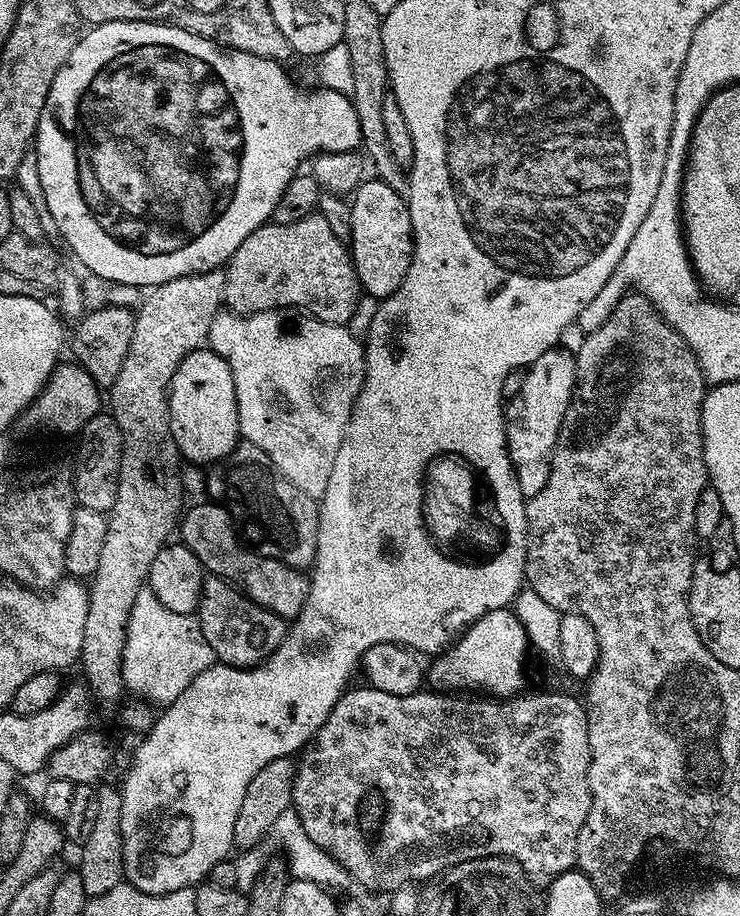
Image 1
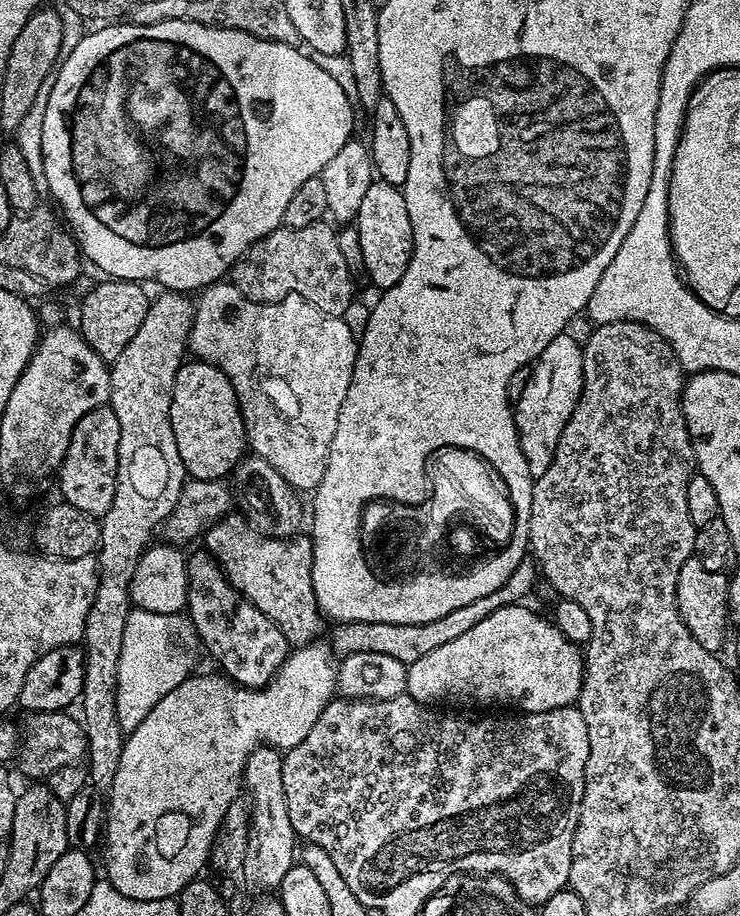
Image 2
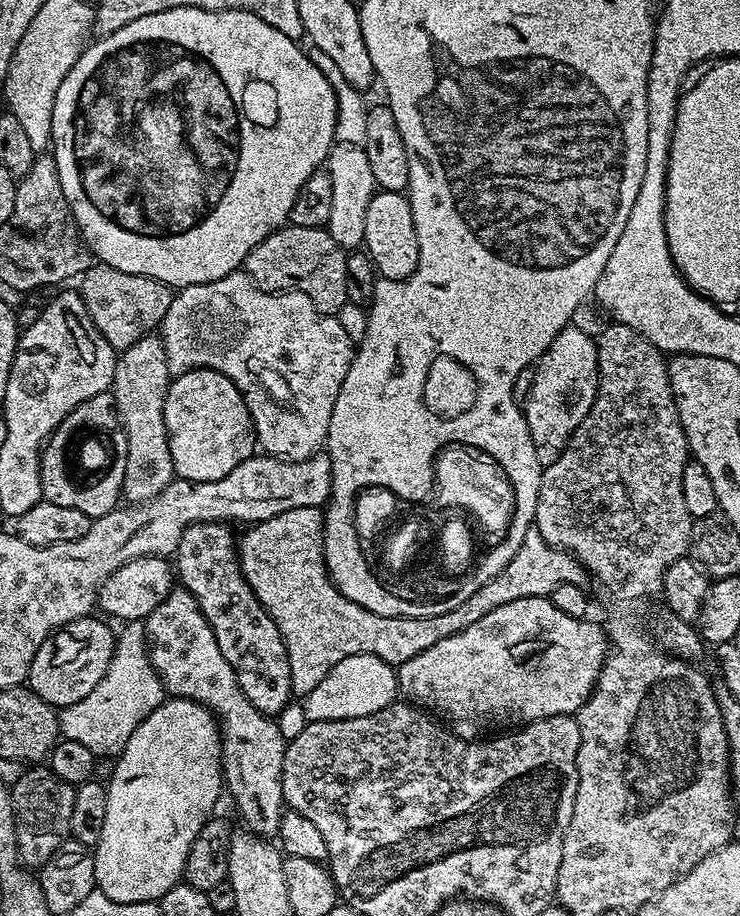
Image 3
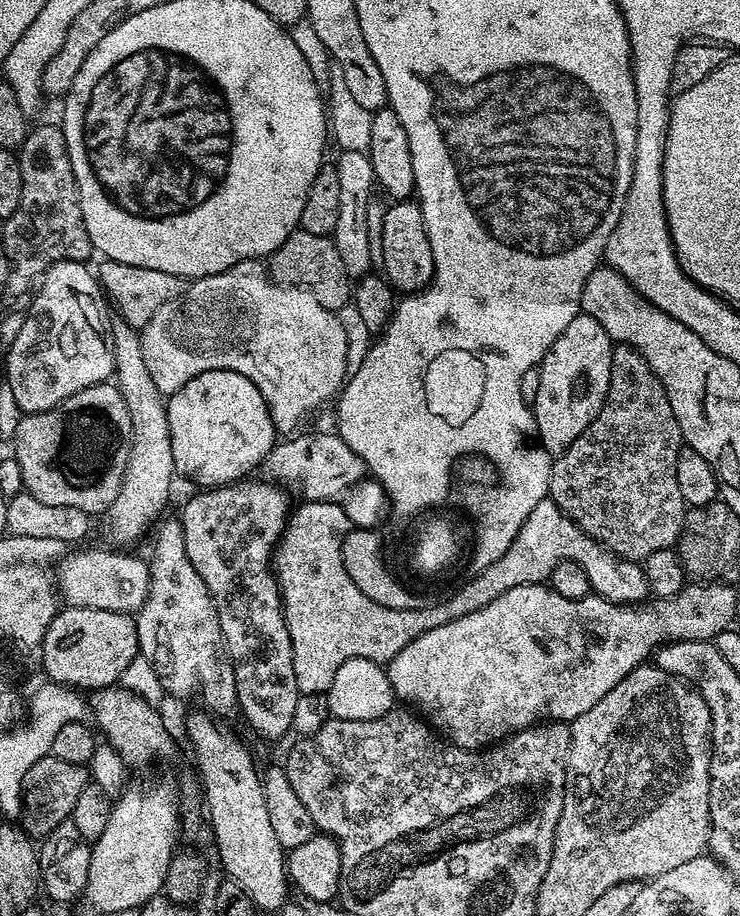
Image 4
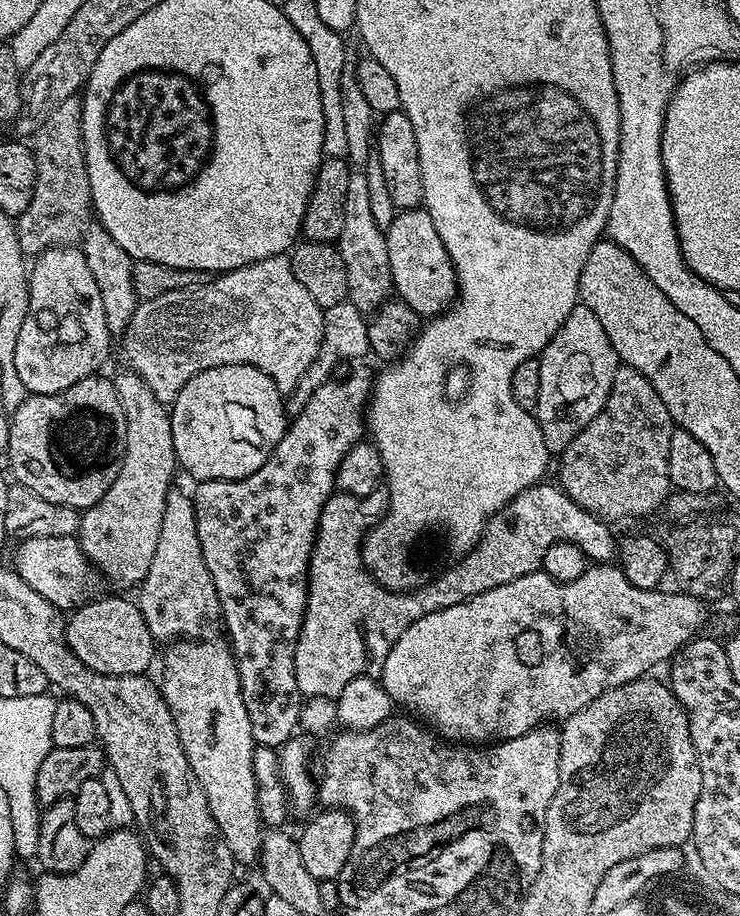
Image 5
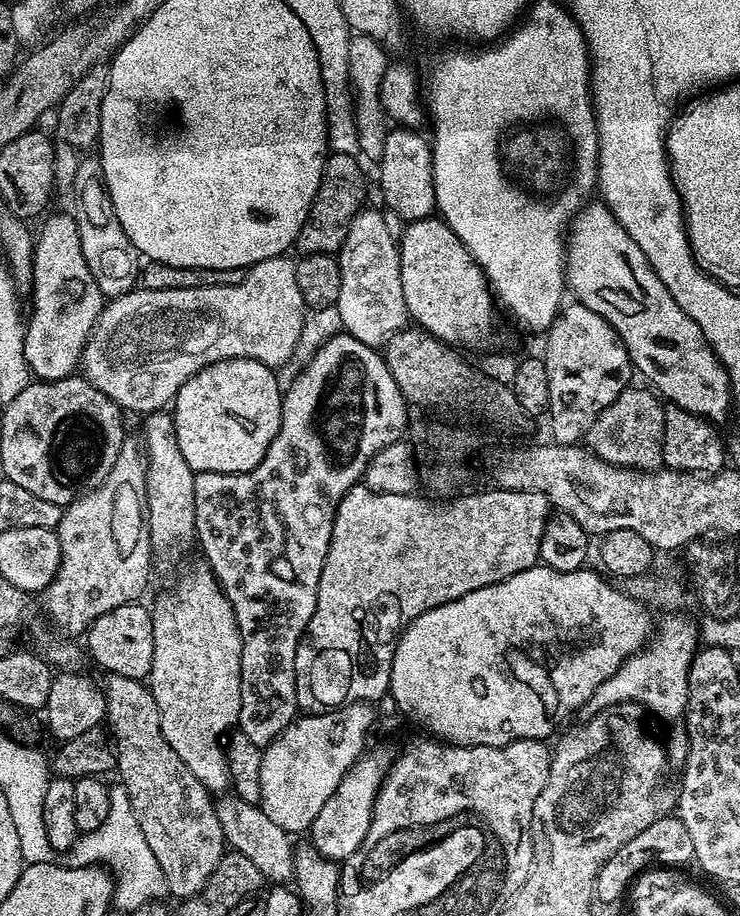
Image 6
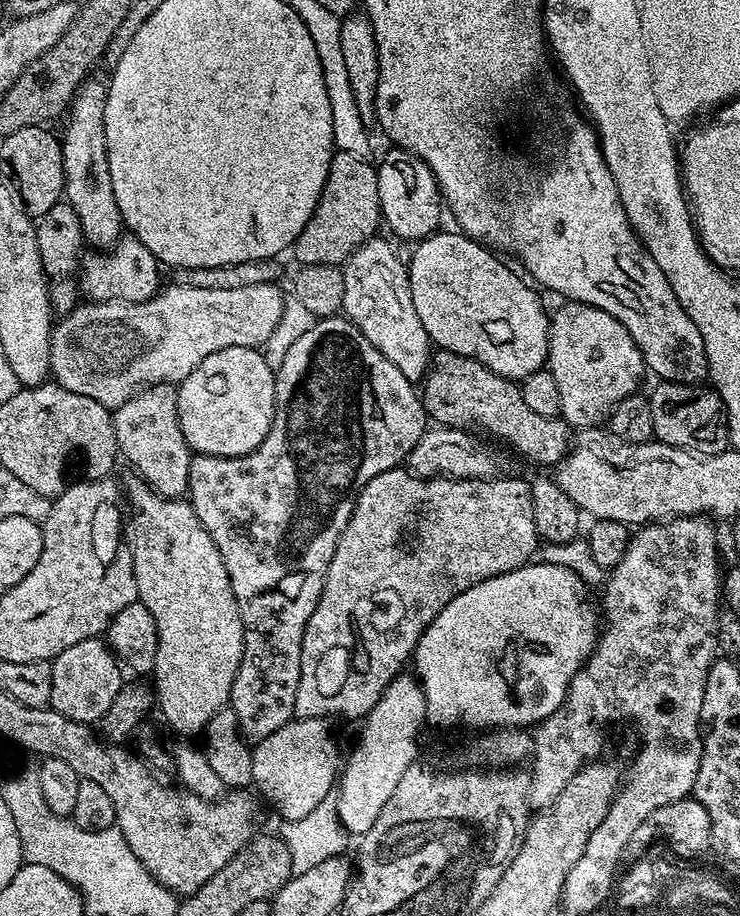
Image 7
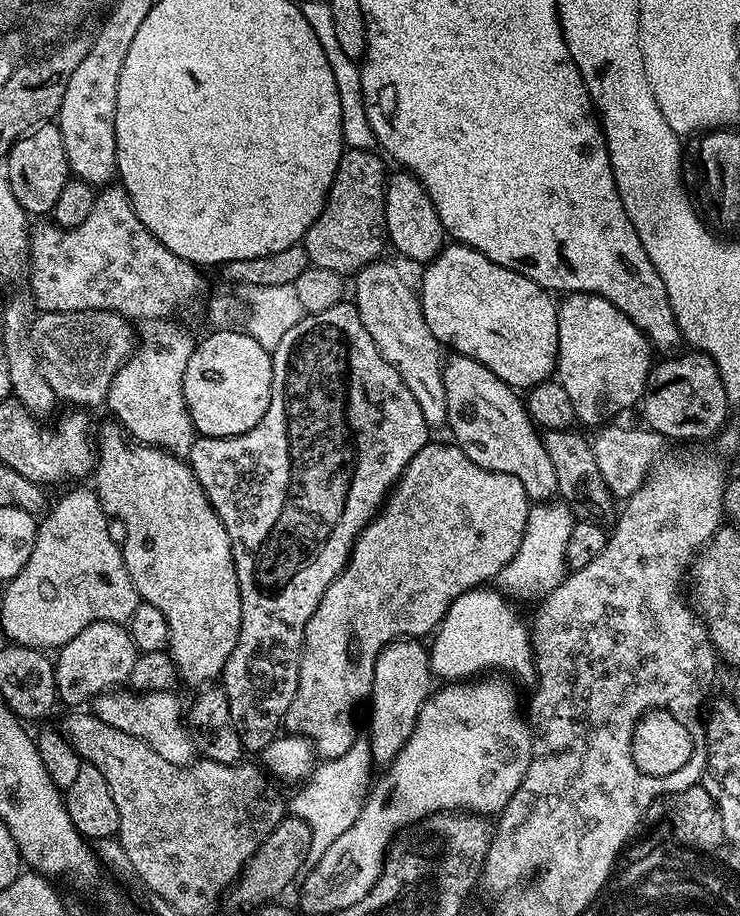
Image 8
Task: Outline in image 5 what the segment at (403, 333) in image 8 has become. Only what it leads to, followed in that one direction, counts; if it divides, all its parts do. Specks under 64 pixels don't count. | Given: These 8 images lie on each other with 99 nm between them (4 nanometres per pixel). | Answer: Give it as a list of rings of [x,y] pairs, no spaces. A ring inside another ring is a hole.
[[[360,170],[353,171],[350,190],[346,190],[346,214],[338,247],[342,262],[346,262],[348,300],[365,314],[375,313],[376,309],[393,295],[394,289],[386,232],[374,222],[374,214],[370,210],[370,190],[366,190],[366,178]]]

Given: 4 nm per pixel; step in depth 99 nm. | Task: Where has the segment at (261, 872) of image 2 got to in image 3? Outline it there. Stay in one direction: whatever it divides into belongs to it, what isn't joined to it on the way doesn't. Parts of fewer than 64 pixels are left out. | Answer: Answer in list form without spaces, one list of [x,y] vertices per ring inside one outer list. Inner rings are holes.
[[[183,586],[173,587],[172,593],[161,604],[154,606],[154,610],[142,623],[148,657],[164,683],[165,693],[178,700],[193,700],[206,706],[220,725],[222,775],[227,795],[228,792],[232,795],[236,808],[244,819],[243,827],[257,836],[275,837],[280,831],[281,814],[286,810],[282,790],[282,762],[286,741],[279,723],[260,713],[250,702],[250,698],[242,694],[242,686],[238,686],[238,678],[234,678],[230,662],[222,658],[222,650],[218,650],[218,638],[214,638],[214,630],[210,630],[194,594],[190,594]]]

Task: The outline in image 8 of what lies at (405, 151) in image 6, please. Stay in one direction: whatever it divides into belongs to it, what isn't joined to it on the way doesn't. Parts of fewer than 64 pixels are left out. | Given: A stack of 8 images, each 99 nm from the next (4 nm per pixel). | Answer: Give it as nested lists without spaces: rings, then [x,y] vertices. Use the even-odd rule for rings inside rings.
[[[407,170],[391,173],[384,189],[384,222],[391,247],[393,244],[406,259],[419,266],[427,266],[446,247],[446,233],[430,194],[426,194],[422,182]]]

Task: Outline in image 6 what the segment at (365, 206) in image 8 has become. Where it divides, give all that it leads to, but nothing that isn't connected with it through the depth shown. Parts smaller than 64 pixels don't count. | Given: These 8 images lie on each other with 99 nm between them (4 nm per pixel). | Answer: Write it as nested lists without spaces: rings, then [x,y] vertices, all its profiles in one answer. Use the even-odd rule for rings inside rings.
[[[332,152],[322,170],[322,182],[318,186],[318,194],[308,211],[306,222],[298,234],[294,245],[297,253],[310,254],[339,253],[346,242],[346,234],[352,219],[365,207],[364,172],[360,169],[361,161],[350,154]]]

